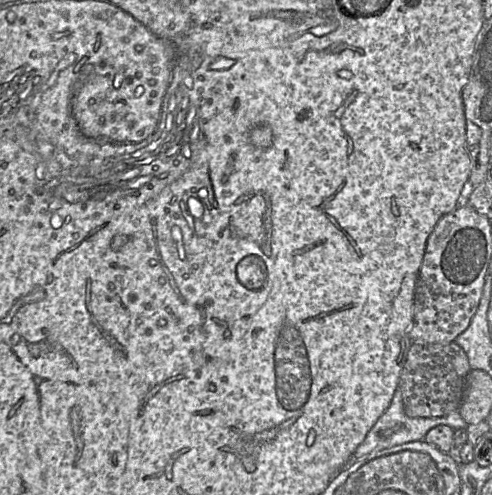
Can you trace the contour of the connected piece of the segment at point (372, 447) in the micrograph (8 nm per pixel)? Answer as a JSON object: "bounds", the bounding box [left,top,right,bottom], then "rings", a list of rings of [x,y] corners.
{"bounds":[338,389,468,475],"rings":[[[397,389],[393,394],[389,407],[368,432],[364,441],[357,447],[357,449],[353,452],[349,459],[338,470],[338,475],[341,471],[348,470],[363,456],[367,456],[371,453],[377,453],[381,450],[412,441],[424,441],[427,433],[438,425],[448,425],[452,429],[457,430],[459,428],[466,428],[468,424],[461,417],[459,411],[453,411],[441,417],[411,418],[404,411],[401,390]]]}

